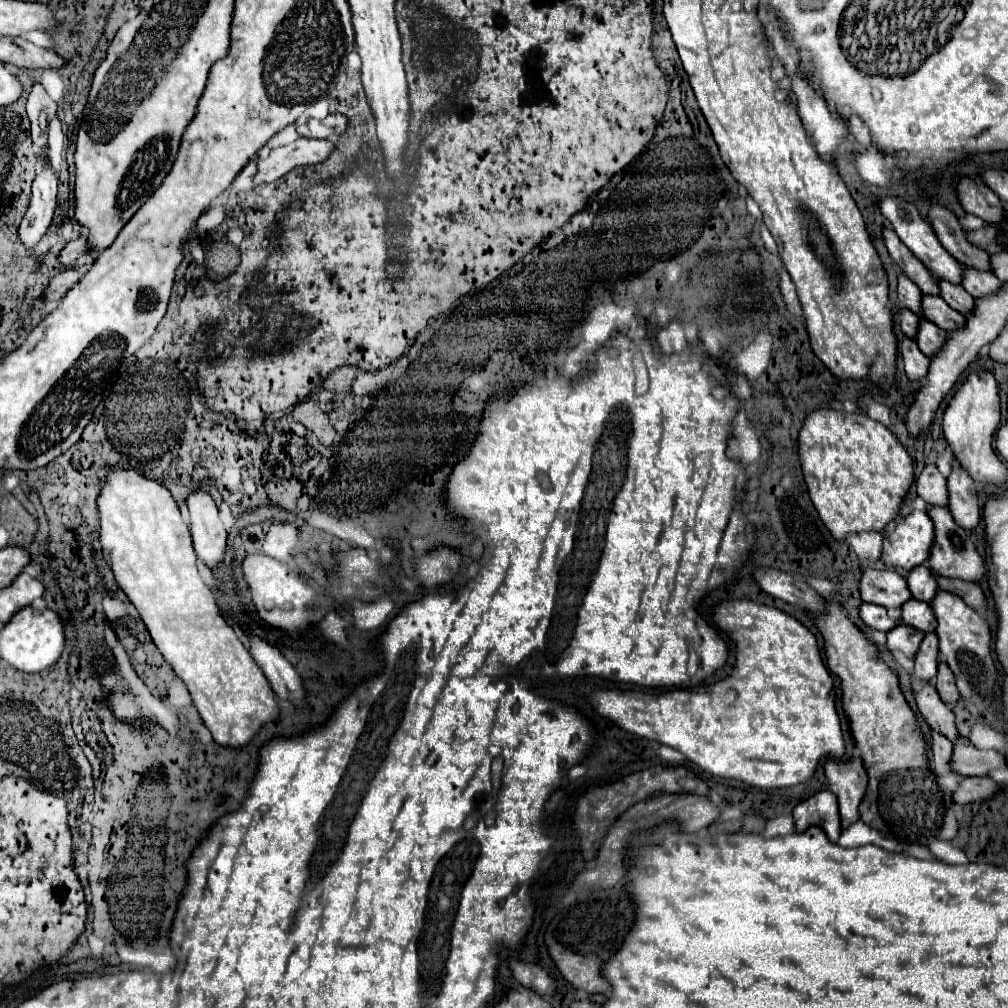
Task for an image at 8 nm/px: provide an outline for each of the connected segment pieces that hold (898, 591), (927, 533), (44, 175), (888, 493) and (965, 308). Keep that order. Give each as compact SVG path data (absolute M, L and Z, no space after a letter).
M866 569L860 579L860 597L866 603L882 607L900 607L912 595L908 591L906 579L900 577L894 569Z
M912 511L884 537L882 561L890 567L910 571L928 559L928 549L934 541L934 525L926 511Z
M44 157L42 169L38 169L36 179L32 183L30 207L18 227L20 241L24 243L26 249L34 249L52 223L56 207L56 185L58 185L58 175L52 167L50 157Z
M818 409L810 413L798 431L798 457L804 481L808 485L808 495L822 523L836 539L844 539L850 531L882 531L890 521L896 519L902 497L912 483L910 455L888 427L870 419L868 415L854 415L836 409Z
M936 279L936 281L940 281L940 297L942 297L952 309L956 309L956 311L960 311L960 313L968 313L968 311L974 309L974 299L972 299L972 295L968 295L968 293L964 291L962 285L956 287L954 283L946 283L946 281L942 281L942 279Z

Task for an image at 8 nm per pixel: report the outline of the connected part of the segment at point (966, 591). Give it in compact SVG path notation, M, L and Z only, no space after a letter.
M934 575L934 577L936 577L936 583L938 583L940 589L960 595L966 605L970 605L970 607L982 607L986 603L984 595L982 595L982 589L978 587L978 583L962 581L962 579L948 579L948 577L940 577L940 575Z

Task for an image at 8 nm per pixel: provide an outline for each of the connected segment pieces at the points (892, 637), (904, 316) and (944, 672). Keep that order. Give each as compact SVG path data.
M900 623L892 631L886 633L886 639L888 639L886 641L886 647L890 651L900 651L900 653L904 653L906 657L912 659L916 655L918 647L920 647L922 637L924 637L922 631L916 631L914 627Z
M902 309L900 311L900 327L902 327L904 335L914 337L916 335L916 329L918 329L918 321L920 321L920 317L918 315L912 315L912 311L908 311L908 309Z
M938 661L938 681L936 681L936 689L942 697L944 703L954 705L958 701L958 689L954 685L954 675L950 671L950 667L944 661Z

